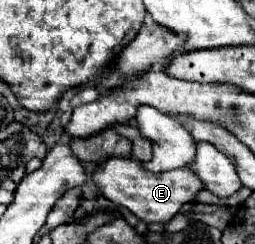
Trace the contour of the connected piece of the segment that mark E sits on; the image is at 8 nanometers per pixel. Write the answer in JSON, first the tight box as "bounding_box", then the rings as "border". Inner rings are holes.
{"bounding_box":[92,157,204,223],"border":[[[118,157],[100,163],[96,173],[92,173],[92,181],[104,193],[106,199],[126,207],[130,213],[134,213],[138,219],[146,223],[168,223],[184,203],[192,203],[198,191],[204,189],[204,183],[192,173],[190,167],[172,169],[166,173],[150,173],[142,169],[140,163]]]}

